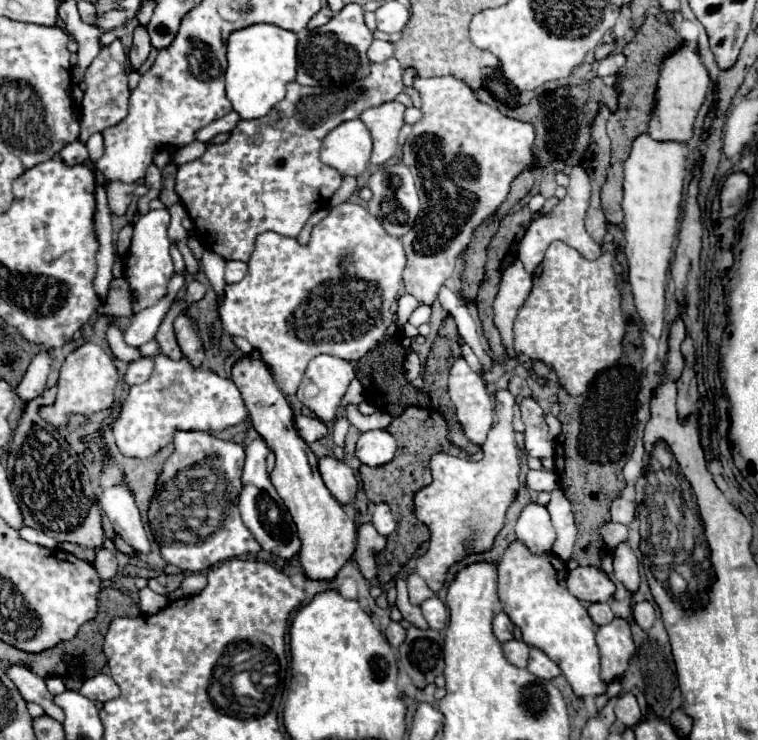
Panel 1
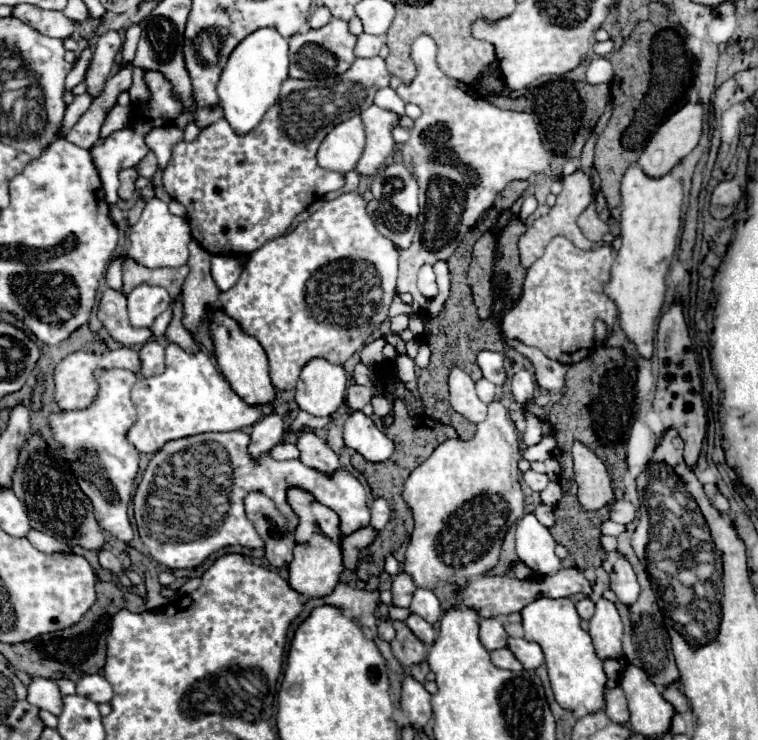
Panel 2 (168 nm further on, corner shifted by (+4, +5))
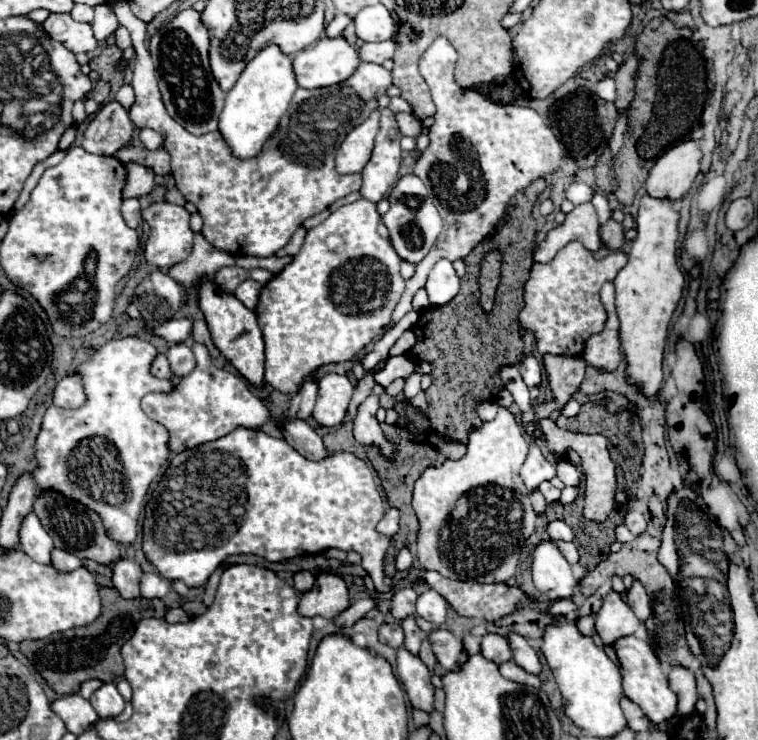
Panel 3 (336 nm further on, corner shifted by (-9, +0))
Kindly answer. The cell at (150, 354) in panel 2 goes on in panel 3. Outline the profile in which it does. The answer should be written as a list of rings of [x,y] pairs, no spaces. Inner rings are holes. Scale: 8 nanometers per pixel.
[[[177,343],[167,351],[167,359],[171,363],[173,375],[175,377],[185,377],[195,369],[195,357],[191,347],[187,347],[185,343]]]

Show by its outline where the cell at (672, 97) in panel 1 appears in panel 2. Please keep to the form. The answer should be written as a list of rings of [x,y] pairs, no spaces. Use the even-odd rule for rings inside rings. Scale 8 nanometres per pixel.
[[[686,102],[682,104],[672,116],[668,116],[666,122],[660,124],[660,128],[654,132],[650,144],[644,148],[642,156],[638,158],[638,166],[648,174],[648,176],[664,176],[670,172],[688,152],[694,150],[694,146],[700,140],[702,132],[702,102]]]

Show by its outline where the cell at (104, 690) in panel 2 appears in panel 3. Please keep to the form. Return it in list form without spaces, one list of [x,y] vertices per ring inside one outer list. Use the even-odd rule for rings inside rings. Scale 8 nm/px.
[[[105,683],[101,689],[97,689],[89,701],[93,709],[97,709],[99,717],[117,717],[125,705],[123,697],[119,695],[113,683]]]

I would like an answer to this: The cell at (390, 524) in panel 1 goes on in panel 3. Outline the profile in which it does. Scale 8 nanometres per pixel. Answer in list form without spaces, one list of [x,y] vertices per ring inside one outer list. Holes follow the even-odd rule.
[[[387,509],[387,513],[383,515],[383,519],[377,523],[377,531],[387,535],[387,537],[393,537],[399,529],[399,511],[397,509]]]

